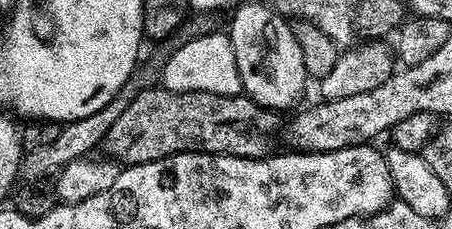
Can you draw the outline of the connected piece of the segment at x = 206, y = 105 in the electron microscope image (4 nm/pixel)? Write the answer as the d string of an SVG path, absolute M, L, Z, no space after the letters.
M148 86L142 92L133 98L133 102L129 102L129 106L125 106L125 110L117 118L117 122L113 122L113 126L109 126L109 134L103 139L101 148L102 151L107 151L106 155L110 157L114 163L120 166L130 166L133 164L144 164L145 162L157 162L161 158L169 158L176 156L182 152L207 152L211 156L240 156L241 158L249 158L250 160L258 160L270 153L271 139L276 139L277 133L281 128L280 113L270 108L262 108L257 101L251 99L246 94L237 96L222 96L221 94L213 94L212 92L174 92L162 86Z

